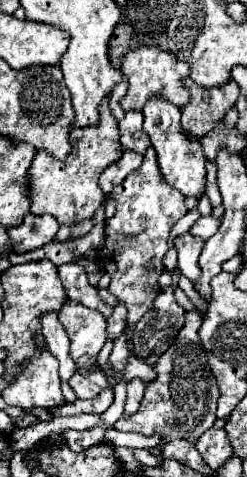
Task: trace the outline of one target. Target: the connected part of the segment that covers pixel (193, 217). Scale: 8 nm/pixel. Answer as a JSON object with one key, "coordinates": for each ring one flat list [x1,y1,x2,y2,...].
{"coordinates":[[197,207,193,210,187,212,185,216,180,218,174,227,172,228,170,235,169,235,169,242,168,246,169,248,172,248,174,246,174,239,181,236,182,234,188,232,191,228,191,226,195,223,197,219,201,217,201,214,199,213]]}

